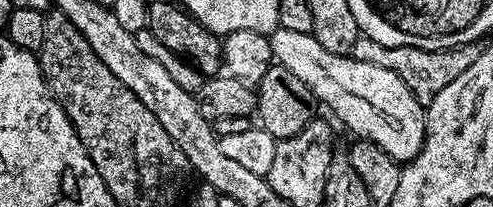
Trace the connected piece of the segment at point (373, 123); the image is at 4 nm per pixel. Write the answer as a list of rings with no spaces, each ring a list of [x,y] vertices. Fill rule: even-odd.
[[[278,27],[270,33],[272,61],[291,71],[352,132],[352,137],[368,140],[393,159],[406,162],[416,156],[425,142],[427,113],[424,101],[418,100],[393,70],[361,62],[348,54],[333,54],[311,34],[300,34]]]

